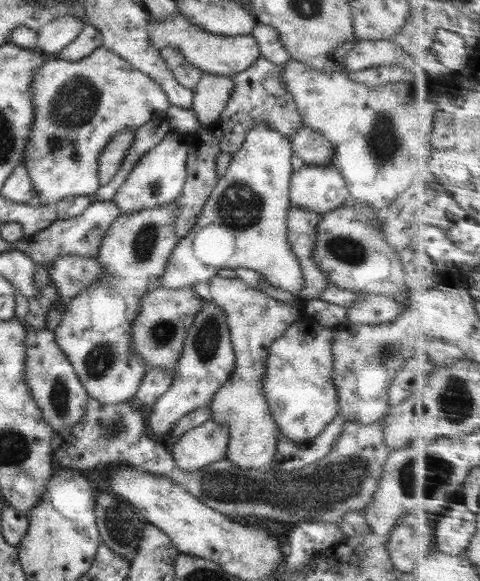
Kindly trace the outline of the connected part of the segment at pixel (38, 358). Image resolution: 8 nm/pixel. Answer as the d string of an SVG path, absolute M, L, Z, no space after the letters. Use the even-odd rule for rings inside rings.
M53 330L27 333L25 340L27 340L25 378L32 388L37 408L43 410L43 418L49 422L49 427L53 428L54 433L64 432L69 426L81 422L90 398L69 358L59 348Z

